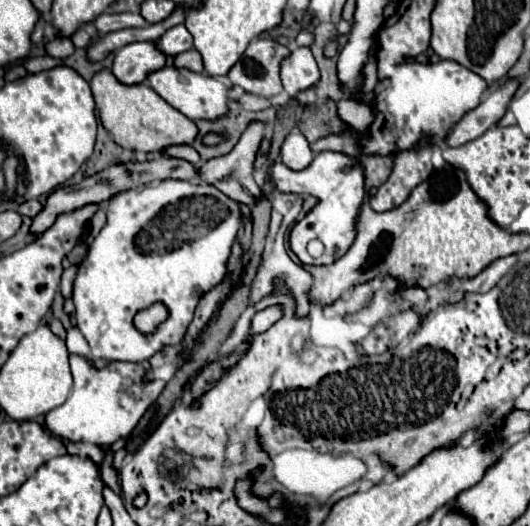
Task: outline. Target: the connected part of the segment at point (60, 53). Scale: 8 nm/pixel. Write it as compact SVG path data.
M54 37L54 41L50 41L46 45L46 51L48 55L56 57L56 59L66 59L68 55L74 53L74 45L70 39L64 39L64 37Z

